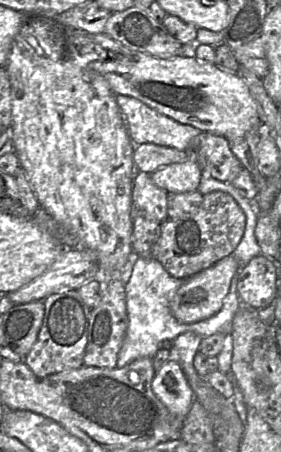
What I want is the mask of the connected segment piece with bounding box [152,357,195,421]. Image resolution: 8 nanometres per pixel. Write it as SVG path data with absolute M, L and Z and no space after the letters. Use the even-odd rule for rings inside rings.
M173 357L156 372L152 380L152 391L181 421L184 421L195 400L180 363Z

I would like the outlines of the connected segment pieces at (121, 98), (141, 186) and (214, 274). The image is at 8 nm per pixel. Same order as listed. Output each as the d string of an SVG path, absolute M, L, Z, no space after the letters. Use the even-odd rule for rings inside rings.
M115 94L126 128L134 145L153 143L180 151L192 150L192 140L201 133L159 113L131 96Z
M137 172L134 175L132 187L134 213L141 213L149 219L162 223L168 218L168 192L156 186L150 174Z
M230 254L212 266L185 279L170 301L172 315L181 323L195 323L215 315L222 308L232 278L238 272L238 269L238 261Z

